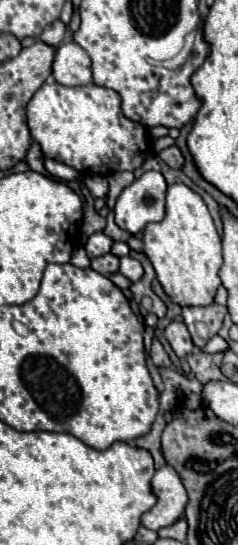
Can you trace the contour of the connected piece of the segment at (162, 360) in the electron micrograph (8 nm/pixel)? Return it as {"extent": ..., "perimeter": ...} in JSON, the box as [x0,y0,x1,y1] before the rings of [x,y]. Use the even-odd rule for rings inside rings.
{"extent":[151,339,171,367],"perimeter":[[[153,339],[153,345],[151,345],[151,361],[159,367],[169,367],[169,363],[171,363],[167,351],[163,349],[163,345],[157,339]]]}

